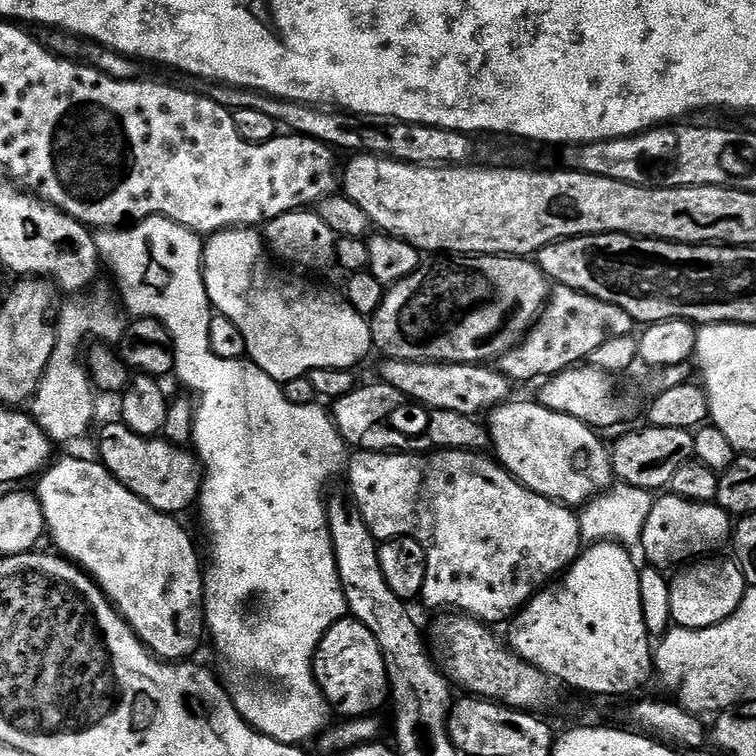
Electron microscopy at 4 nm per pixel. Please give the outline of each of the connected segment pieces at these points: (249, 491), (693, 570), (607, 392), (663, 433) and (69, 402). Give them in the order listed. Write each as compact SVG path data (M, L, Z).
M148 216L145 220L133 223L123 230L97 231L95 237L96 248L100 252L103 267L107 271L108 268L112 271L112 276L116 279L117 286L120 287L120 296L124 299L125 304L123 307L129 313L132 311L133 317L160 320L162 326L166 326L172 339L172 349L176 359L175 379L180 379L189 388L189 390L187 389L189 393L200 392L200 401L197 399L194 404L192 444L195 455L202 465L198 509L200 508L200 516L204 519L204 532L208 535L208 556L206 552L207 564L204 578L204 619L207 631L210 633L210 640L216 643L217 650L224 655L224 660L228 663L229 681L227 680L227 683L230 685L232 704L238 710L241 718L255 732L260 732L266 738L274 738L274 742L297 746L307 745L307 740L315 741L321 732L327 732L334 720L333 710L316 681L314 671L316 648L330 630L330 626L334 626L349 615L348 603L344 597L344 587L338 578L336 555L328 529L328 512L326 507L324 508L324 483L331 476L336 476L339 472L341 475L345 471L346 461L350 456L349 445L345 444L340 436L333 420L333 413L327 407L324 409L323 403L294 406L286 398L284 389L277 380L270 378L270 374L263 372L257 364L252 363L247 358L243 360L218 358L210 350L210 322L214 315L214 309L204 285L205 241L202 239L201 233L192 232L186 226L182 226L165 216Z
M731 557L704 558L677 571L669 581L672 621L677 627L702 630L724 621L738 608L748 589L739 564Z
M577 366L549 376L539 385L538 402L558 414L570 414L578 422L588 424L597 430L612 428L635 414L636 408L624 396L616 396L616 384L609 373L591 366Z
M643 427L637 432L628 432L625 436L618 437L610 444L613 477L619 483L638 486L647 492L667 489L678 471L678 466L693 459L694 435L689 430Z
M88 298L73 299L76 300L73 304L59 309L54 320L56 325L54 354L50 354L50 362L41 374L36 394L30 401L32 419L54 442L76 440L79 436L86 435L88 427L92 424L92 411L96 408L96 400L92 397L92 392L94 393L92 378L88 375L85 361L82 359L82 353L85 351L84 343L93 336L96 342L103 342L108 346L119 345L126 327L125 313L119 307L116 309L108 300L84 299Z

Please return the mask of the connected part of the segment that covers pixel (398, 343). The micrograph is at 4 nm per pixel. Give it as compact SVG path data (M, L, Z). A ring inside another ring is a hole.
M440 254L429 262L421 263L419 270L402 278L385 291L382 304L370 318L372 326L372 343L375 351L385 352L389 360L409 360L410 362L430 362L431 364L484 364L495 361L503 352L509 352L514 345L520 343L524 333L536 323L536 319L544 310L550 295L550 281L540 269L540 265L528 258L519 256L462 256L459 254Z

